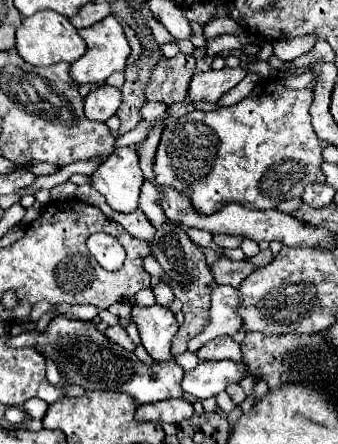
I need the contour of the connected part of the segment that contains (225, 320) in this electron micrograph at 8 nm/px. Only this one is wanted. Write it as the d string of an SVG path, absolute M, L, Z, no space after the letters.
M228 284L218 286L212 292L212 302L210 302L210 324L204 328L198 336L194 336L188 344L190 352L196 352L202 348L206 342L218 338L218 336L232 336L244 328L244 322L238 314L238 306L242 302L240 290Z

